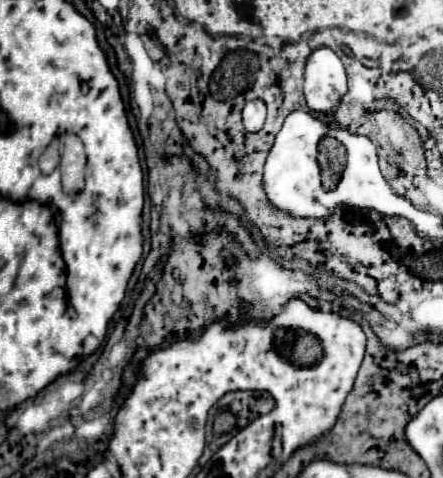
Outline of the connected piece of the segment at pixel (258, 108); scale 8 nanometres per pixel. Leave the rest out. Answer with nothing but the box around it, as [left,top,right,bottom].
[242,99,267,132]

